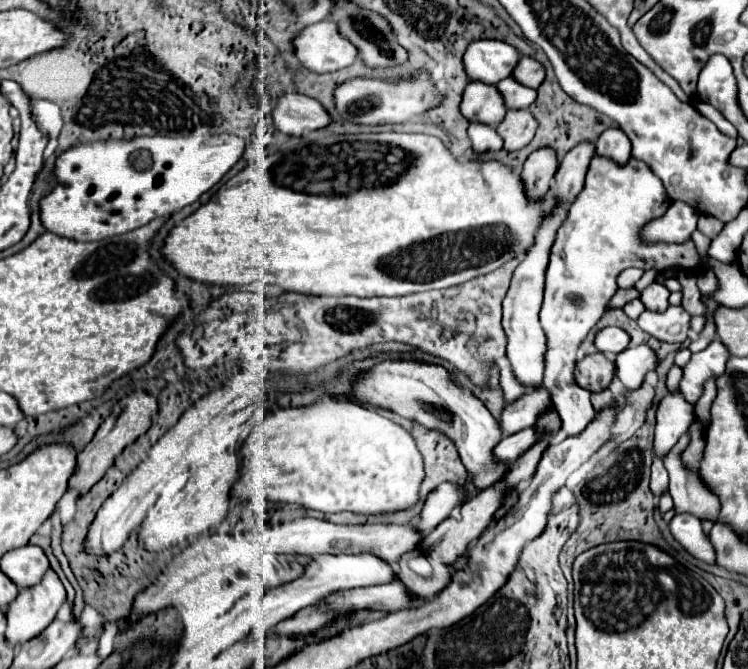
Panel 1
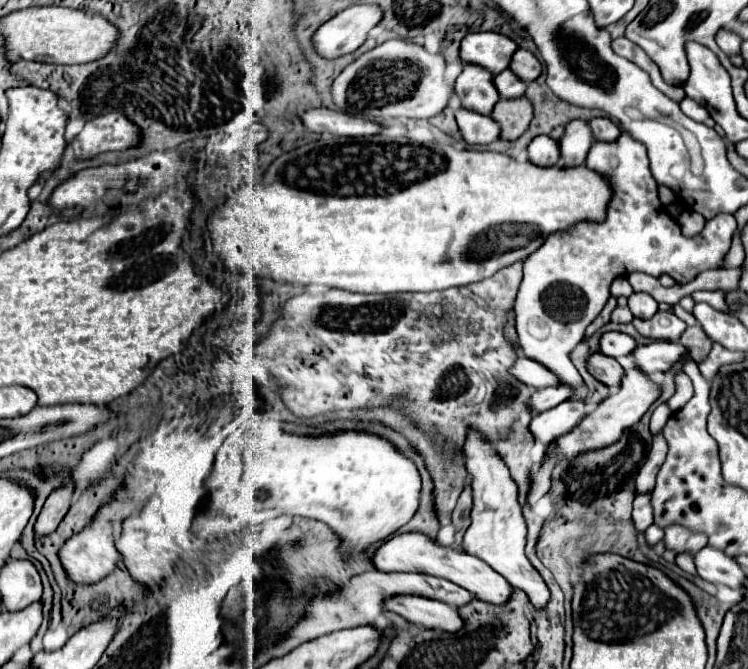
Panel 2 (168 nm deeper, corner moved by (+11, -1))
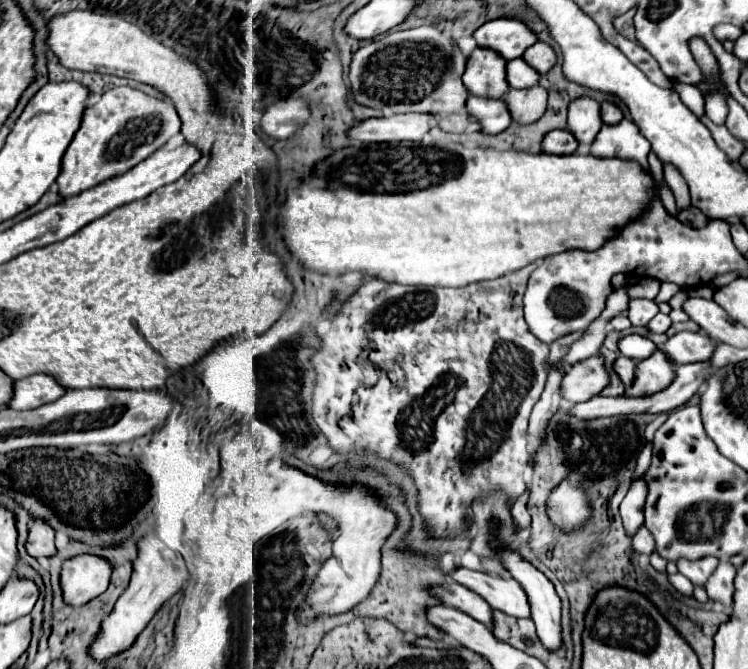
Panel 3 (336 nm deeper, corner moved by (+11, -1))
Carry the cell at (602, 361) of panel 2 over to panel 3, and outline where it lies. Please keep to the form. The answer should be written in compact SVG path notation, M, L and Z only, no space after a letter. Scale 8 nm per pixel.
M620 357L620 359L616 359L616 363L614 363L614 371L618 373L618 377L622 379L622 383L624 383L626 387L630 387L632 381L634 381L634 369L636 369L636 361L632 361L632 359L628 359L628 357Z

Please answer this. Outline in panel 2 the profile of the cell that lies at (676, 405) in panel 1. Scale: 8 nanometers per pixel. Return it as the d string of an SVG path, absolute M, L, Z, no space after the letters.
M662 431L656 433L652 437L652 449L650 449L650 455L646 459L646 463L642 465L642 469L638 471L638 477L636 477L636 491L638 493L644 493L644 491L650 491L654 487L654 481L656 481L656 475L664 463L664 455L668 453L668 445L664 443L664 435Z

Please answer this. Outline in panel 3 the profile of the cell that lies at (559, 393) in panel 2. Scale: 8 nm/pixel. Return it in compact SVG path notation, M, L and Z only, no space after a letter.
M592 355L590 359L574 363L562 381L562 397L572 403L580 403L598 395L610 383L610 375L604 367L604 357Z

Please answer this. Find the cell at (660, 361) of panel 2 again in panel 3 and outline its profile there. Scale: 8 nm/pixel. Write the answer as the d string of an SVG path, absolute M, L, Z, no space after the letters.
M682 331L666 341L664 351L672 363L686 365L686 363L708 361L712 357L712 351L716 349L716 345L718 343L714 339L710 339L708 335L704 335L700 331L698 333Z

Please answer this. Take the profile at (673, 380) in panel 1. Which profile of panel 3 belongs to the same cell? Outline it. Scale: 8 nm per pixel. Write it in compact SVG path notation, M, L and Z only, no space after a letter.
M646 443L644 445L644 449L638 453L638 457L636 457L636 469L634 469L634 475L632 475L632 481L636 481L636 479L640 479L646 471L648 471L648 467L650 467L650 455L652 455L652 443Z

